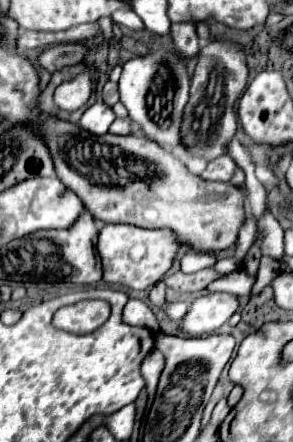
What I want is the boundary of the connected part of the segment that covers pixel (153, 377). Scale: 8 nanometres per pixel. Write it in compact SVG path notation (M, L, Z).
M143 360L141 364L141 374L147 382L147 392L151 394L149 398L153 398L155 390L157 390L157 382L159 382L159 376L161 376L161 370L163 370L163 360Z

